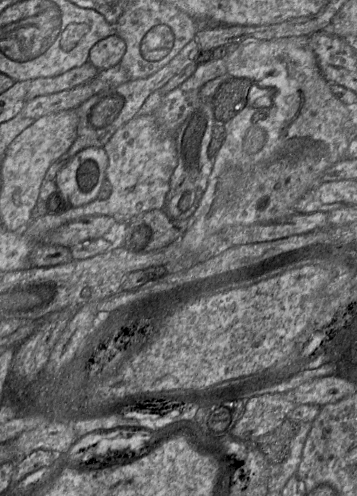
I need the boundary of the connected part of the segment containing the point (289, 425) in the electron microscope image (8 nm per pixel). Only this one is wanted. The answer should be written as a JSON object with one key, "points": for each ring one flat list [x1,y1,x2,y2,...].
{"points":[[286,418,273,432,255,441,270,464,281,464,287,458,290,443,299,429,299,424]]}

